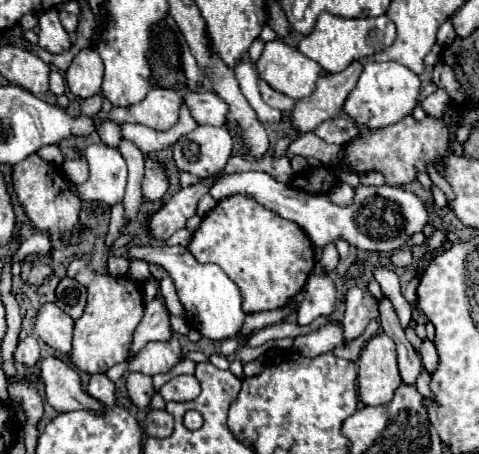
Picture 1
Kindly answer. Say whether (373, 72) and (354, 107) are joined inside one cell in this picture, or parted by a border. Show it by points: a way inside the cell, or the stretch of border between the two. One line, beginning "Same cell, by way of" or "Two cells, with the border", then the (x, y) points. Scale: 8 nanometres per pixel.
Same cell, by way of (363, 90)

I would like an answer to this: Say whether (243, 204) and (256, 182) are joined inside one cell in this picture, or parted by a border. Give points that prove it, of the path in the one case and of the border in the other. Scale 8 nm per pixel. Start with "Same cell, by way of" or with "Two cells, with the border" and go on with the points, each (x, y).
Two cells, with the border (217, 202), (230, 197), (230, 195), (250, 195), (250, 197), (256, 199), (264, 207), (281, 215), (281, 218), (298, 223), (308, 234), (313, 244)

